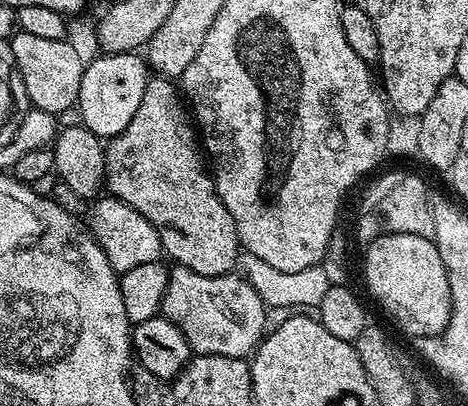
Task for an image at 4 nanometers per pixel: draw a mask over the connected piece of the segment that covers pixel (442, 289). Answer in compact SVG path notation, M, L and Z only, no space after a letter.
M388 232L372 240L365 248L366 260L362 271L366 274L366 287L370 295L394 318L394 323L414 339L440 335L448 325L452 313L452 293L444 261L440 261L440 249L433 238L416 236L413 233Z

